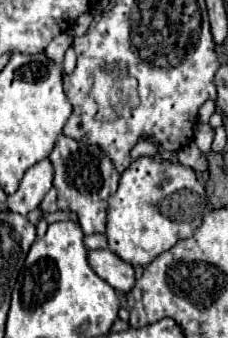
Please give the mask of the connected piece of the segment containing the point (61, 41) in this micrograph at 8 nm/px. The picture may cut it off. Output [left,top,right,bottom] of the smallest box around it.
[45,31,73,65]

